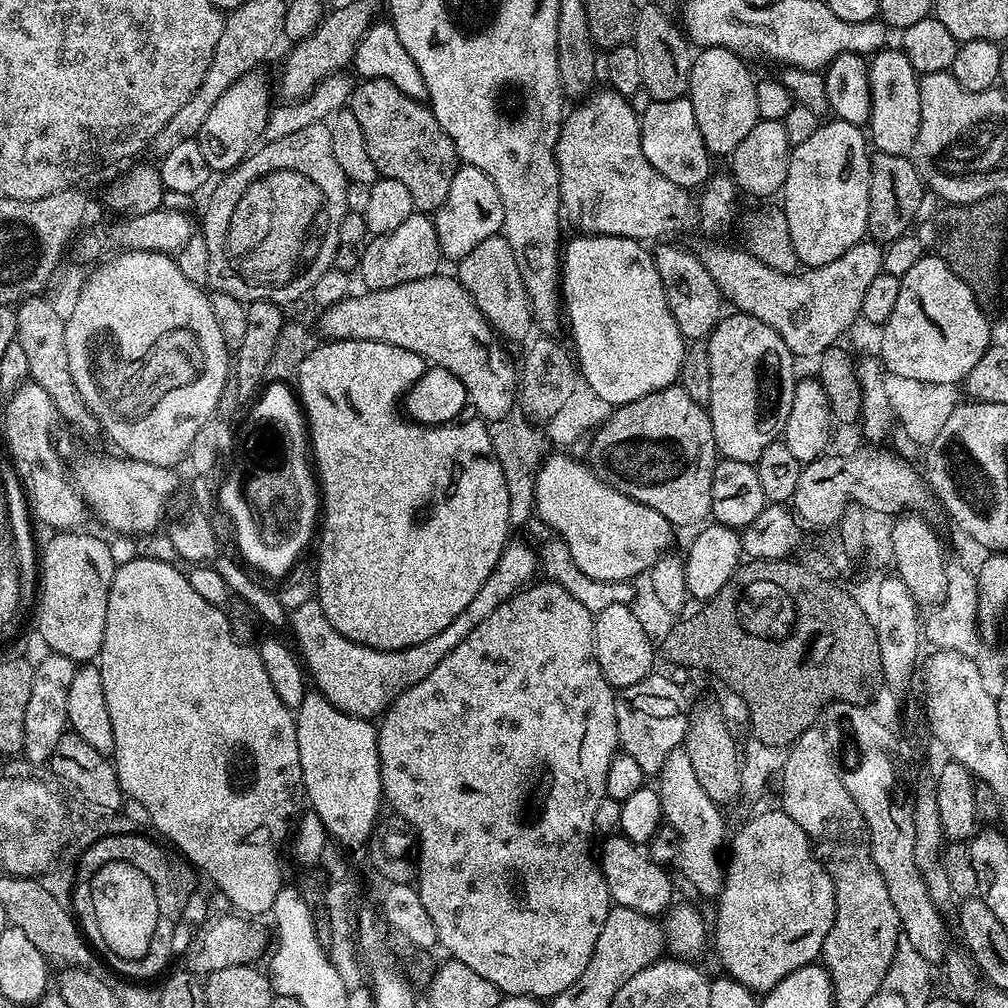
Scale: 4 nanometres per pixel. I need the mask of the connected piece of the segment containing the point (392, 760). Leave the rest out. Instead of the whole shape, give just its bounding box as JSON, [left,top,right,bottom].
[376,582,620,998]

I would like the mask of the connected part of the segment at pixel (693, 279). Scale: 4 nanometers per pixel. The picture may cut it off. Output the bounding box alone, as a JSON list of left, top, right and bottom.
[654,244,722,342]

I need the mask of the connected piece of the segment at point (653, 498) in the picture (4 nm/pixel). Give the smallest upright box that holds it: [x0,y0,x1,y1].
[586,383,718,528]

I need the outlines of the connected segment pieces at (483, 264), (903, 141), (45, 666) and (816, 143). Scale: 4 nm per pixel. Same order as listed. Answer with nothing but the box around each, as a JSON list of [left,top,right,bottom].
[[458,234,534,341],[867,46,920,156],[22,651,78,765],[782,118,872,269]]

